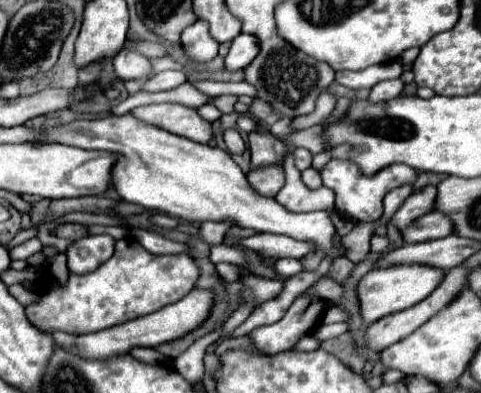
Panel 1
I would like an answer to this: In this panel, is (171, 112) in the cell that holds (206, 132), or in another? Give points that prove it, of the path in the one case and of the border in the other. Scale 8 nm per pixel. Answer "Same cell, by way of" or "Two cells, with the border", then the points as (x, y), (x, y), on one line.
Same cell, by way of (182, 123)

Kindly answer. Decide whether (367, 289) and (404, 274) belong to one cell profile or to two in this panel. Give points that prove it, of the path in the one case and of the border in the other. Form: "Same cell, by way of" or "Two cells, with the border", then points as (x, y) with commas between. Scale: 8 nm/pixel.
Same cell, by way of (367, 286)

